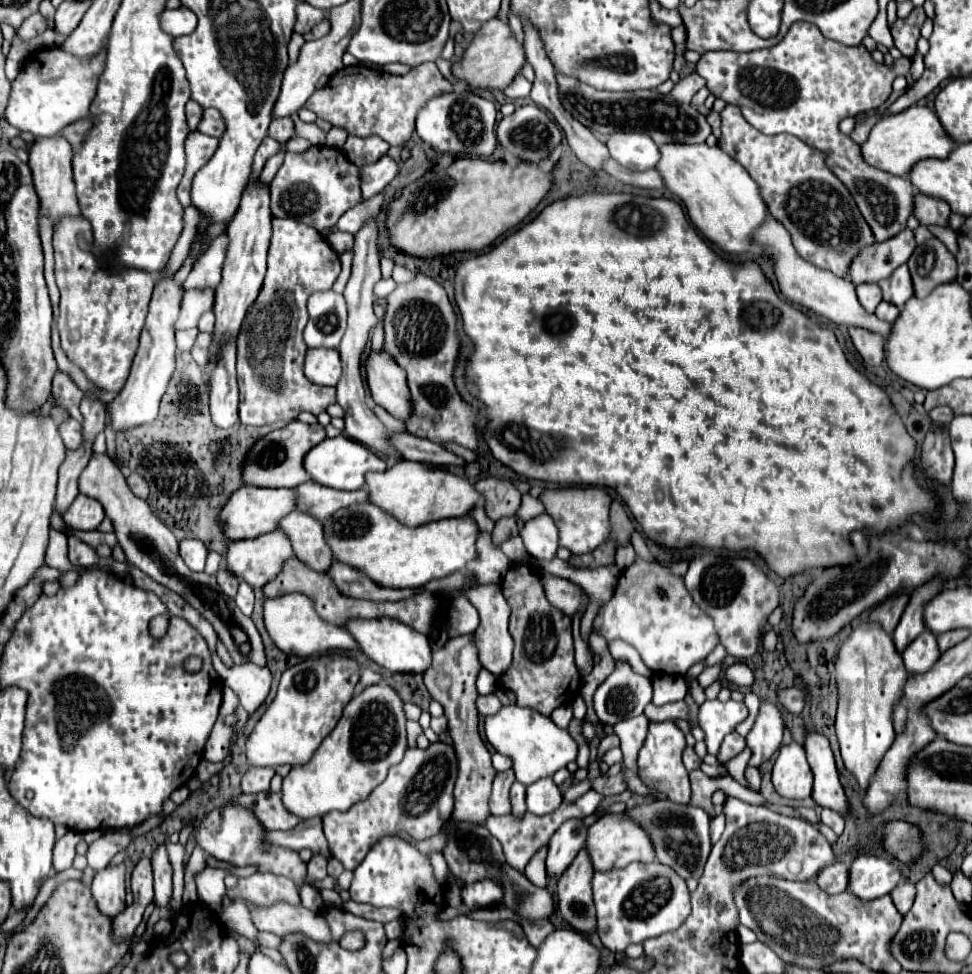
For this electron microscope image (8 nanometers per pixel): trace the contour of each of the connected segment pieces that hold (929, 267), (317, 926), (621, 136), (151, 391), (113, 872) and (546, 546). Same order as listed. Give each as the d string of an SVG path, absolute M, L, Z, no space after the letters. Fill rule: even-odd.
M938 239L918 245L908 259L908 267L916 297L926 297L934 287L956 279L956 259Z
M276 903L272 907L256 907L252 911L252 921L260 931L270 931L278 937L292 933L302 933L316 943L330 943L330 927L322 913L314 913L304 907L294 907L288 903Z
M636 131L614 133L610 135L606 145L610 157L616 159L622 167L628 167L632 171L652 169L660 159L658 145L646 133L636 133Z
M174 275L162 277L156 281L152 301L150 301L150 311L146 315L146 323L140 333L140 347L134 357L130 377L128 377L124 389L120 391L120 395L108 405L108 409L112 413L112 425L116 431L130 429L130 427L142 425L142 423L152 423L158 415L160 399L166 393L168 381L170 381L174 367L176 367L176 361L174 361L174 353L176 353L174 321L178 319L182 295L184 295L182 285L174 281Z
M124 863L118 867L108 867L98 871L92 881L92 897L102 915L114 919L126 909L126 867Z
M542 513L524 523L520 529L520 537L524 539L524 545L528 553L536 559L554 559L558 549L558 529L550 515Z

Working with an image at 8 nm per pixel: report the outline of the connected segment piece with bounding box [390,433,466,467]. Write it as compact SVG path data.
M390 433L390 441L404 455L404 459L410 461L420 461L420 463L428 461L434 465L454 465L454 467L462 467L466 463L462 457L444 449L442 445L414 437L410 433L400 433L400 435Z

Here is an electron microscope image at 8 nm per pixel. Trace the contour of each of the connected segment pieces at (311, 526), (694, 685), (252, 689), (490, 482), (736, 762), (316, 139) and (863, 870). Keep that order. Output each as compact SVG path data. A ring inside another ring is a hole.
M292 511L278 527L290 535L294 557L302 559L306 567L324 573L332 565L334 557L324 541L324 529L318 519L302 511Z
M686 677L686 683L688 683L688 687L690 687L690 695L692 695L692 699L694 699L698 705L702 705L702 703L706 701L706 695L704 695L704 689L698 685L698 679Z
M214 653L212 663L216 673L222 677L224 685L228 685L240 699L240 705L252 715L268 697L272 675L268 667L256 667L254 663L226 667L220 657Z
M496 477L480 479L474 487L482 491L482 497L486 499L486 515L490 515L496 523L496 519L514 517L520 507L520 491L510 481L502 481Z
M746 747L738 757L730 759L730 761L726 763L726 769L728 769L730 777L734 777L734 779L736 779L740 785L744 785L746 789L750 789L750 783L748 783L746 777L744 777L744 769L746 769L746 765L748 765L748 759L750 759L750 749Z
M290 115L292 121L294 121L294 131L296 131L296 137L304 137L308 139L312 145L324 145L324 131L316 127L316 123L302 123L298 119L298 115Z
M862 855L850 865L850 887L846 893L870 901L888 895L900 883L902 867L892 857Z

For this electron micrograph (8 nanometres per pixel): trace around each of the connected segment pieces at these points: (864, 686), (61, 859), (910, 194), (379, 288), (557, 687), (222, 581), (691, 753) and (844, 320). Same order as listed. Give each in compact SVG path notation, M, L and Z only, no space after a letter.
M862 623L842 643L836 661L838 673L838 715L836 735L847 770L856 777L862 789L868 787L870 777L878 769L878 763L890 743L894 743L892 713L902 701L902 683L906 683L906 667L898 655L892 637L878 625Z
M68 831L62 839L54 845L54 867L58 871L72 867L72 859L76 855L76 845L82 841L82 835L76 831Z
M794 23L790 31L784 35L784 39L774 47L758 49L750 53L710 51L710 53L704 53L696 63L696 73L706 79L706 87L710 89L710 93L714 97L724 99L726 103L738 105L742 109L744 119L754 129L766 135L776 135L784 131L784 133L796 135L806 145L826 153L826 165L830 165L830 171L834 171L834 175L852 193L862 217L870 225L878 243L906 229L906 221L914 211L914 185L910 183L908 177L896 177L864 163L860 157L860 145L856 145L848 135L840 133L838 123L846 117L856 117L858 113L878 109L888 99L892 91L892 81L898 75L906 75L908 71L910 71L910 59L902 57L896 61L896 67L890 69L888 65L876 63L872 59L872 53L864 45L846 47L842 43L830 41L812 23Z
M392 278L381 279L374 286L374 294L378 297L387 297L396 288L396 283Z
M516 563L502 579L502 591L512 607L510 635L514 639L512 667L502 675L502 687L516 695L516 703L530 707L542 715L550 715L560 705L570 705L582 685L582 677L574 663L572 621L560 609L552 607L544 595L542 577L530 571L530 565Z
M218 569L216 579L218 579L218 585L222 587L222 591L224 591L230 599L234 599L236 589L238 589L238 581L236 581L236 577L232 577L232 575L230 575L230 573L226 573L224 569Z
M686 747L686 751L684 751L684 765L688 771L700 769L700 765L702 765L702 759L696 755L696 751L692 747Z
M774 217L766 219L766 223L762 223L762 227L758 227L758 231L754 231L754 239L758 239L758 243L766 243L766 247L770 247L770 255L774 255L774 273L778 279L778 287L788 301L802 305L802 307L808 307L814 313L818 313L818 315L822 315L834 323L848 325L848 327L850 325L864 327L868 331L882 333L884 337L890 335L892 327L886 321L880 321L876 315L870 315L860 307L854 285L848 279L840 279L836 275L832 275L830 271L822 271L822 269L806 263L794 251L790 233Z

